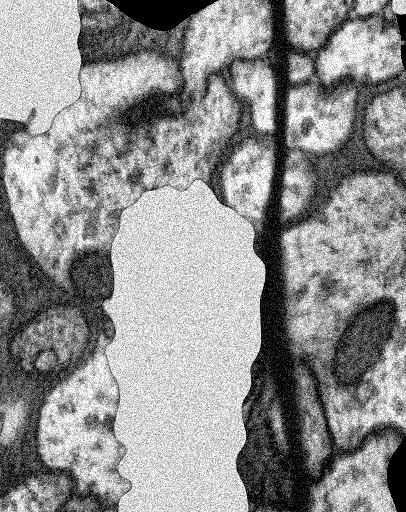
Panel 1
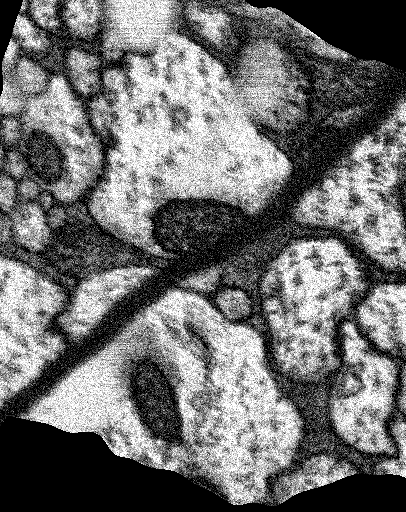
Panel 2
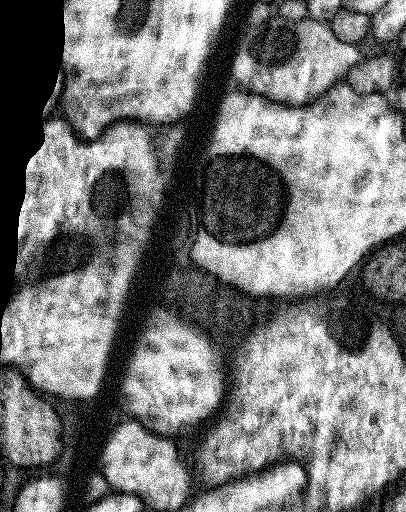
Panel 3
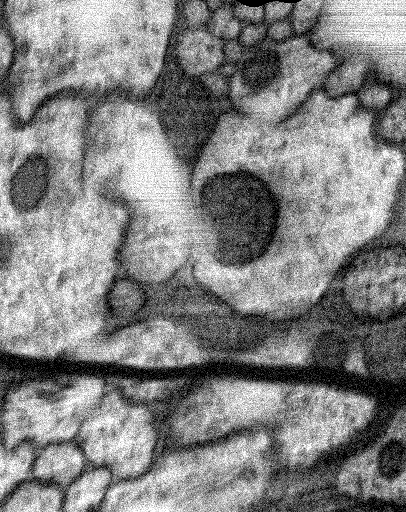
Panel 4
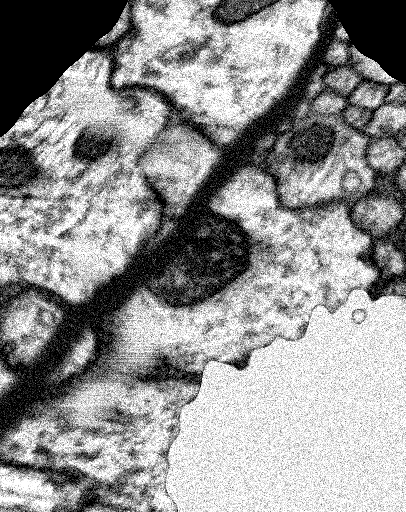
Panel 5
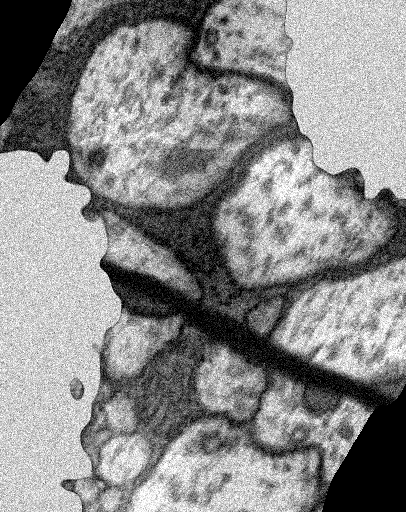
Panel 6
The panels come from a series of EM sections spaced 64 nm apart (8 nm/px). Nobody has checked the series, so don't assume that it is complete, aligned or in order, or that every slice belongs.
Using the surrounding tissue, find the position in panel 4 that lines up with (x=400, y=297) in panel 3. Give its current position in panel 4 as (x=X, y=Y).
(x=377, y=311)

